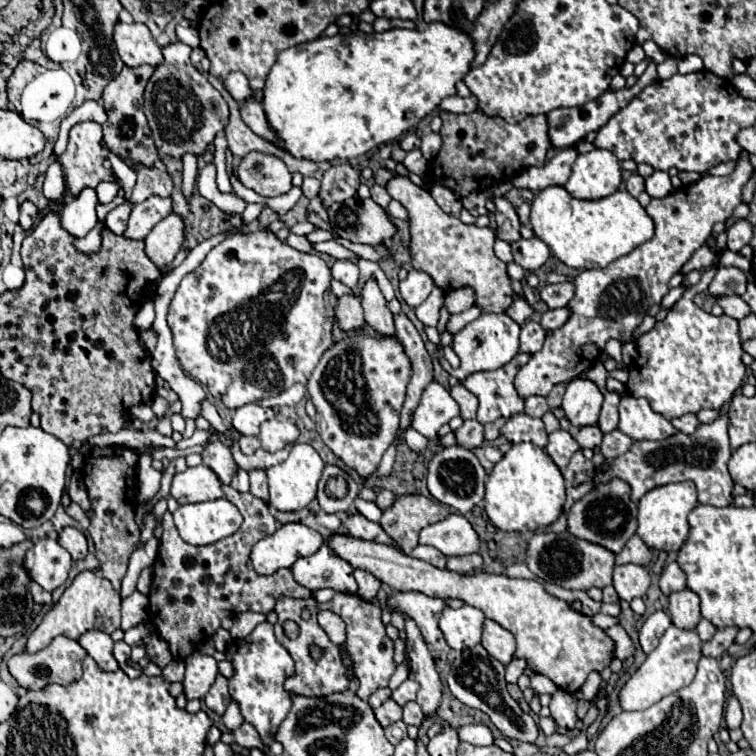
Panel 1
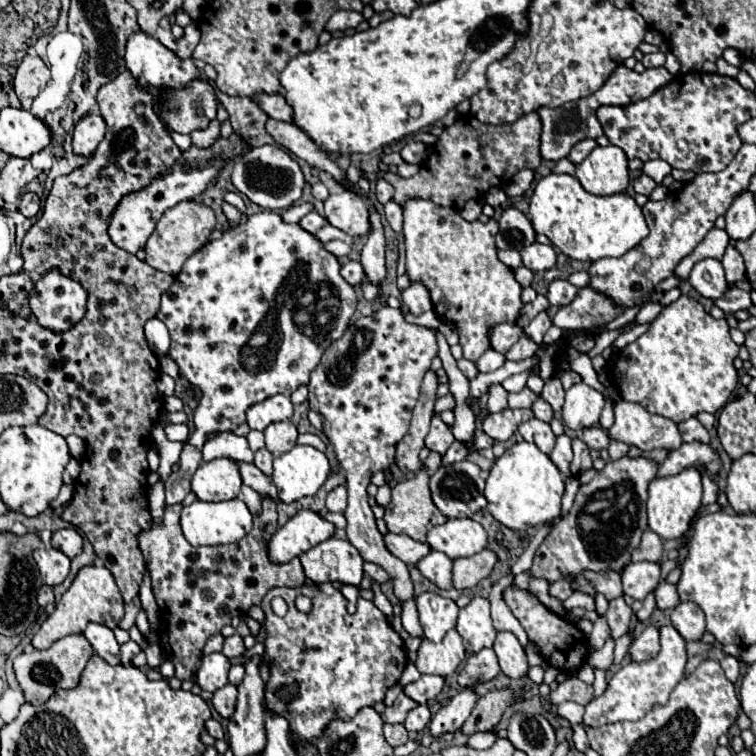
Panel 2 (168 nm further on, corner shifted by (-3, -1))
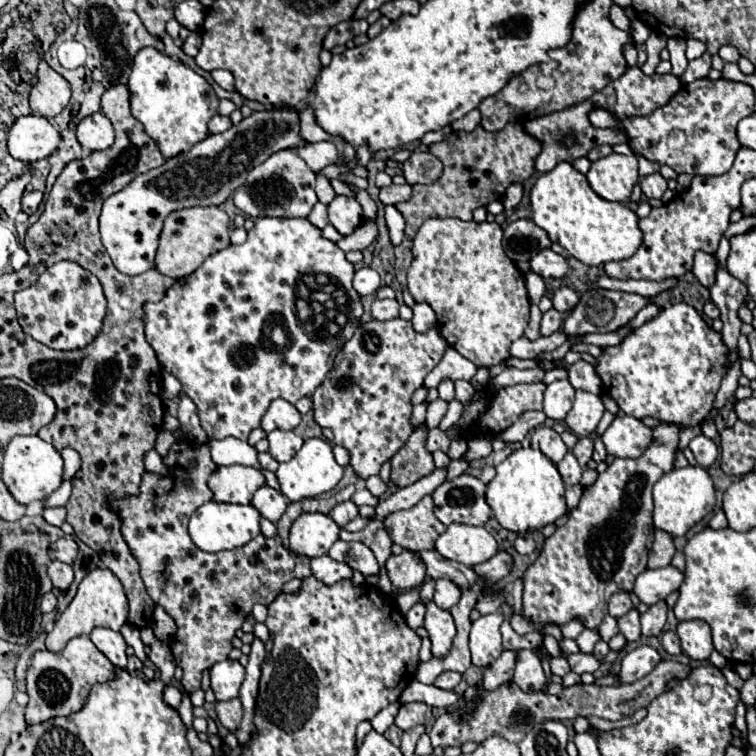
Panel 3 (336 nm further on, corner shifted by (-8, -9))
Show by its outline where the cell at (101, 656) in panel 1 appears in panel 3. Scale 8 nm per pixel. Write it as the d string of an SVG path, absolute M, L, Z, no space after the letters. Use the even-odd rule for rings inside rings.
M94 629L90 633L90 641L110 659L112 665L120 669L126 667L126 643L120 633L112 629Z

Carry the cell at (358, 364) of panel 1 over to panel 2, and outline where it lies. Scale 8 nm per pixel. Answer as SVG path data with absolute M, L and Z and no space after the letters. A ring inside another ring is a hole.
M381 307L369 317L359 317L347 327L341 339L331 343L323 353L321 363L311 373L309 405L321 413L323 433L331 441L339 465L347 479L349 505L345 509L347 539L357 547L363 561L379 563L395 583L395 595L403 605L403 627L415 637L423 637L423 629L415 611L413 583L407 565L397 559L383 543L383 535L375 525L369 507L367 485L375 471L387 469L395 457L395 445L405 437L411 421L411 411L419 397L423 375L437 355L437 329L407 323L401 309Z

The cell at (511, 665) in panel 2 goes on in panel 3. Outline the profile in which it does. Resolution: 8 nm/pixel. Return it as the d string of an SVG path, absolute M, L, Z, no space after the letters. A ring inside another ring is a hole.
M518 651L516 653L516 669L514 669L514 683L528 693L542 691L548 683L540 659L534 651Z

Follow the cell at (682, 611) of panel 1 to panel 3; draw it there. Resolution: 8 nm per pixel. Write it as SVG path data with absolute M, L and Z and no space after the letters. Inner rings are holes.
M680 621L678 623L678 637L682 641L682 649L686 655L690 655L692 659L708 659L712 653L712 635L710 635L710 627L704 621Z

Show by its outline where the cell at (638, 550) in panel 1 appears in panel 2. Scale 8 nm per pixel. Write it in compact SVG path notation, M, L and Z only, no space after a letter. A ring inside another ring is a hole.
M651 529L643 533L641 545L633 551L633 561L659 561L663 555L663 541L659 535L655 535Z

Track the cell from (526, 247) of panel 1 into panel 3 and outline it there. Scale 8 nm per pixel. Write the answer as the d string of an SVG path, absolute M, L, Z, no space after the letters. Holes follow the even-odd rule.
M544 249L530 259L530 267L544 279L560 279L568 271L568 263L562 255L554 253L552 249Z

